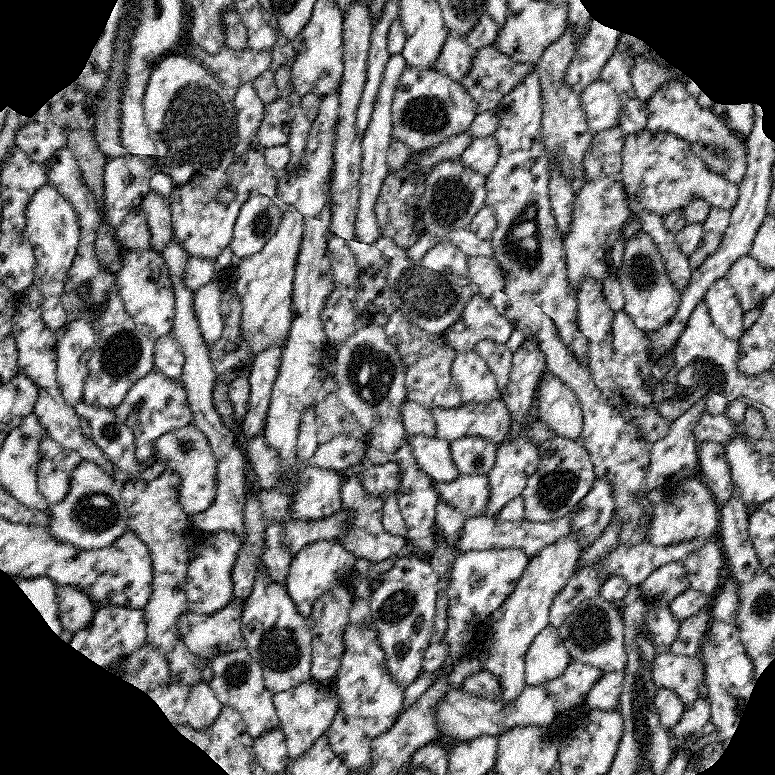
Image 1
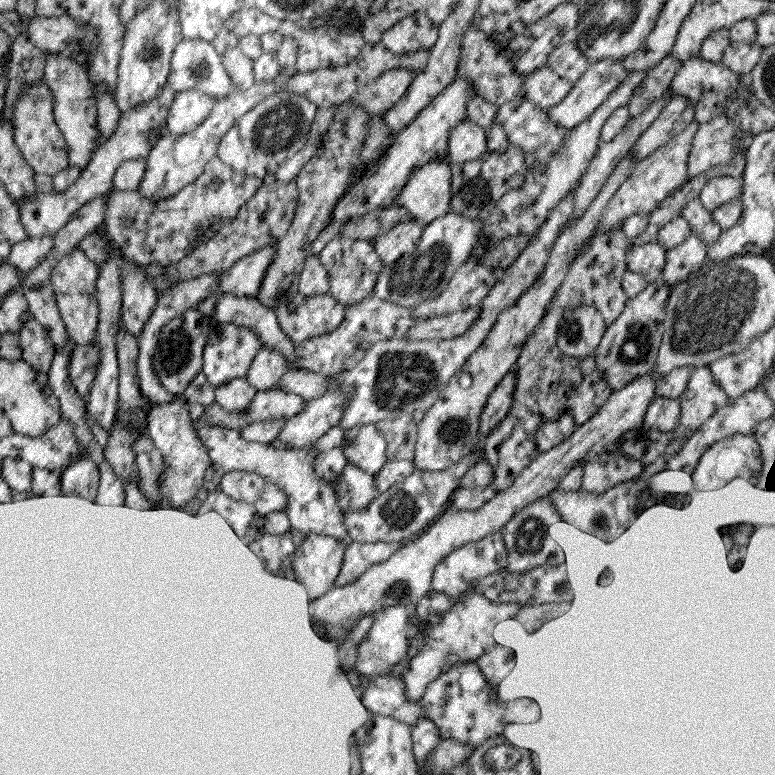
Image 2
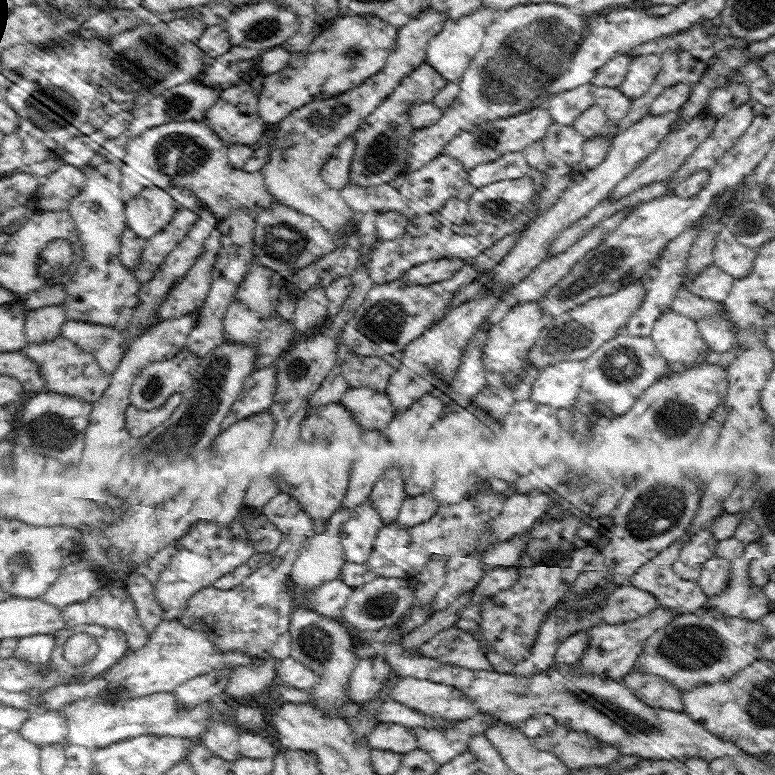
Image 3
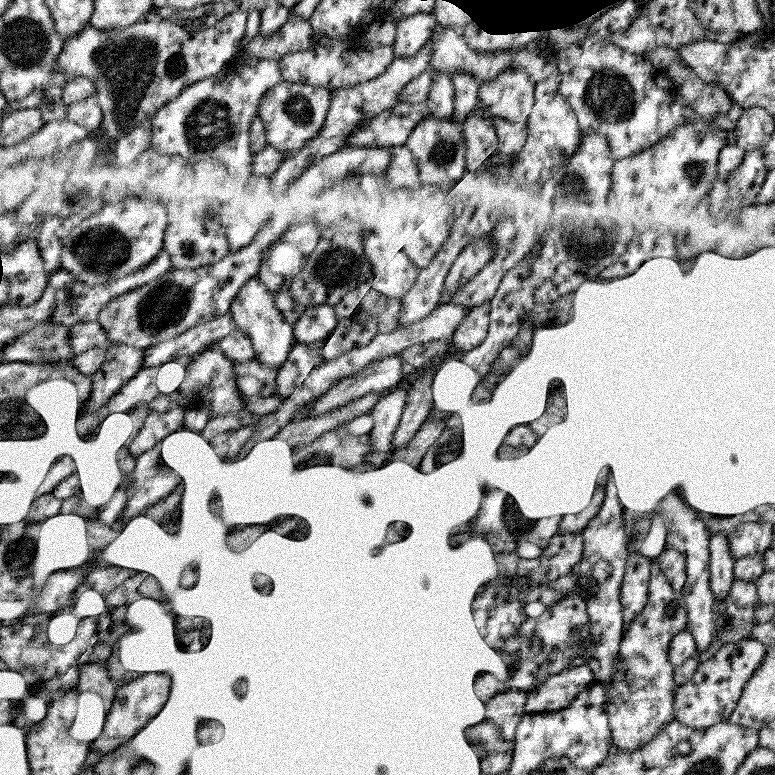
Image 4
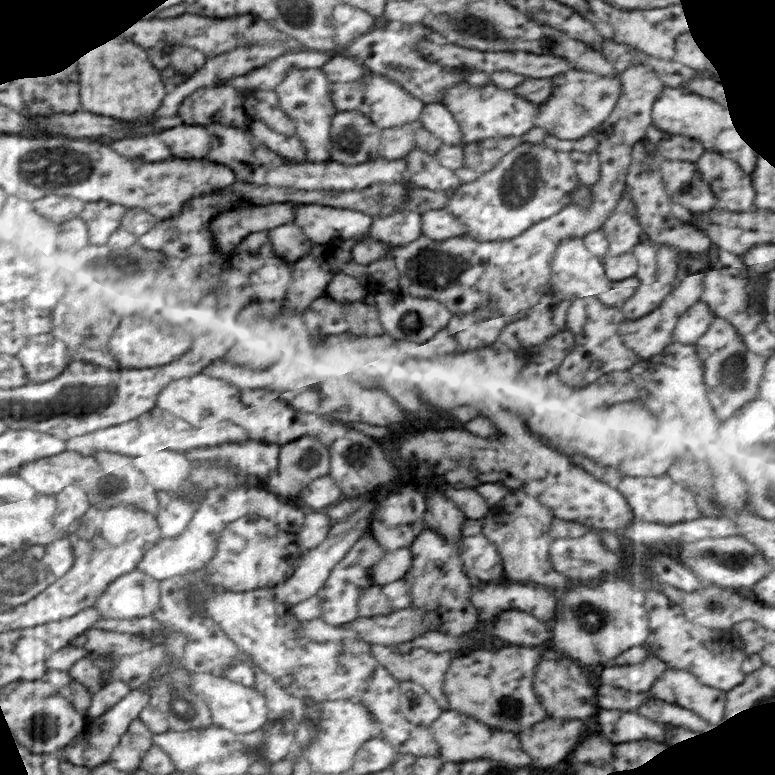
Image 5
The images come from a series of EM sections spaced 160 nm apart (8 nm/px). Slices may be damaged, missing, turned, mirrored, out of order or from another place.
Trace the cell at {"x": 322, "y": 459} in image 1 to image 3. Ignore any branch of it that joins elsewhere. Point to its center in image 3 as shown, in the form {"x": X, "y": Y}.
{"x": 372, "y": 411}

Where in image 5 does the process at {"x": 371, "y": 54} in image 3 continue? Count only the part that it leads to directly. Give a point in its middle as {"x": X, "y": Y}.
{"x": 304, "y": 95}

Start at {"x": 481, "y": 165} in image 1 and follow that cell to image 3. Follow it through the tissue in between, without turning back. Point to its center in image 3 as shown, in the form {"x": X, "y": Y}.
{"x": 676, "y": 338}

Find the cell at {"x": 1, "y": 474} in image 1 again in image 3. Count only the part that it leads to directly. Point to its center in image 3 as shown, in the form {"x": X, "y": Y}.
{"x": 187, "y": 154}

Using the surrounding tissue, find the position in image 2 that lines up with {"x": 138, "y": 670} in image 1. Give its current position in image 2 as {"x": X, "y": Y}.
{"x": 385, "y": 760}

